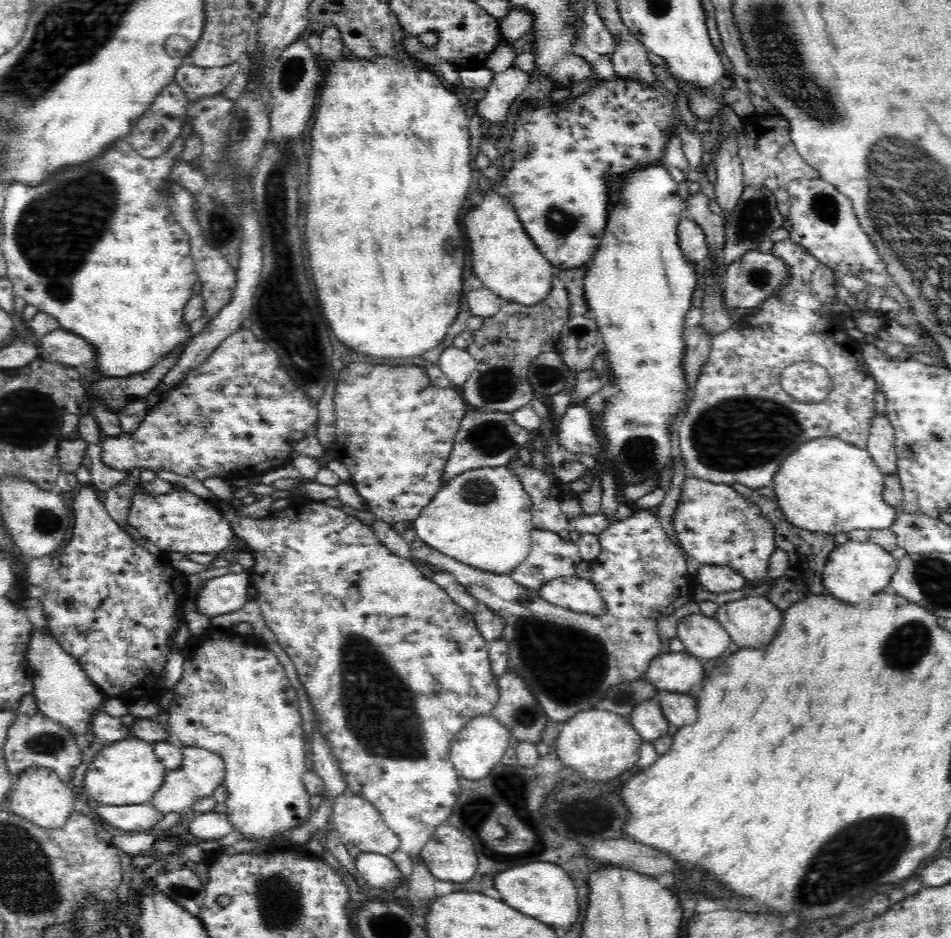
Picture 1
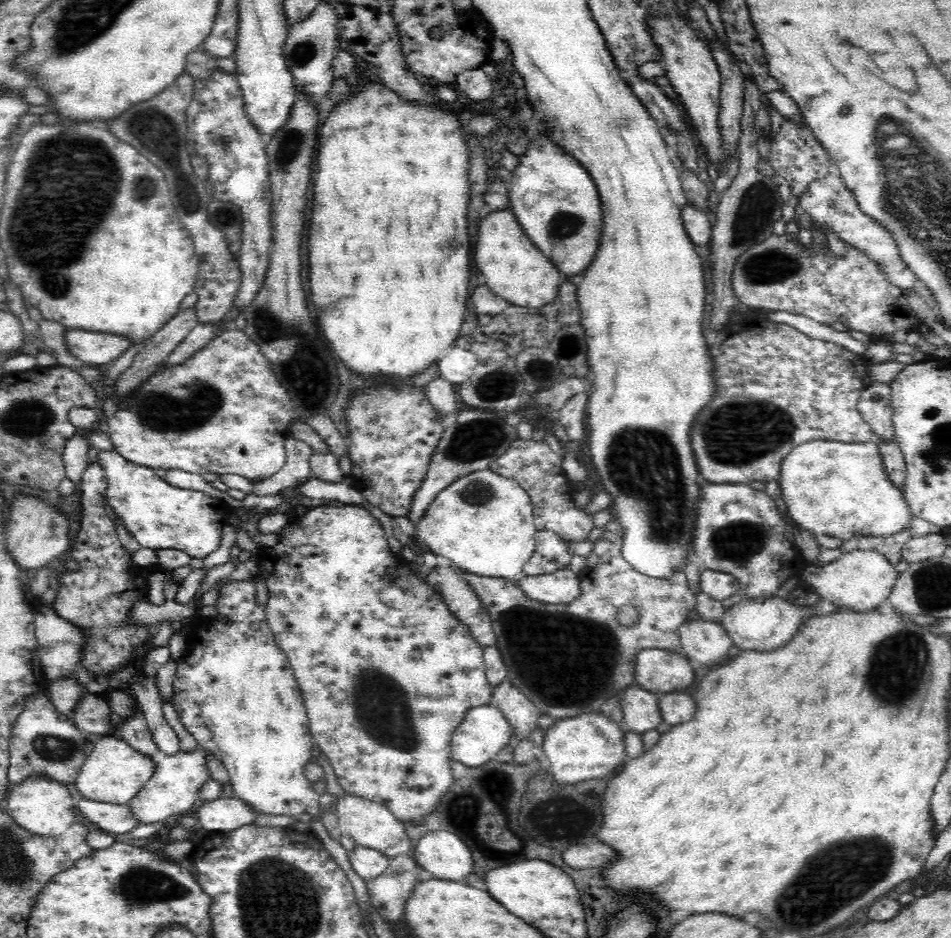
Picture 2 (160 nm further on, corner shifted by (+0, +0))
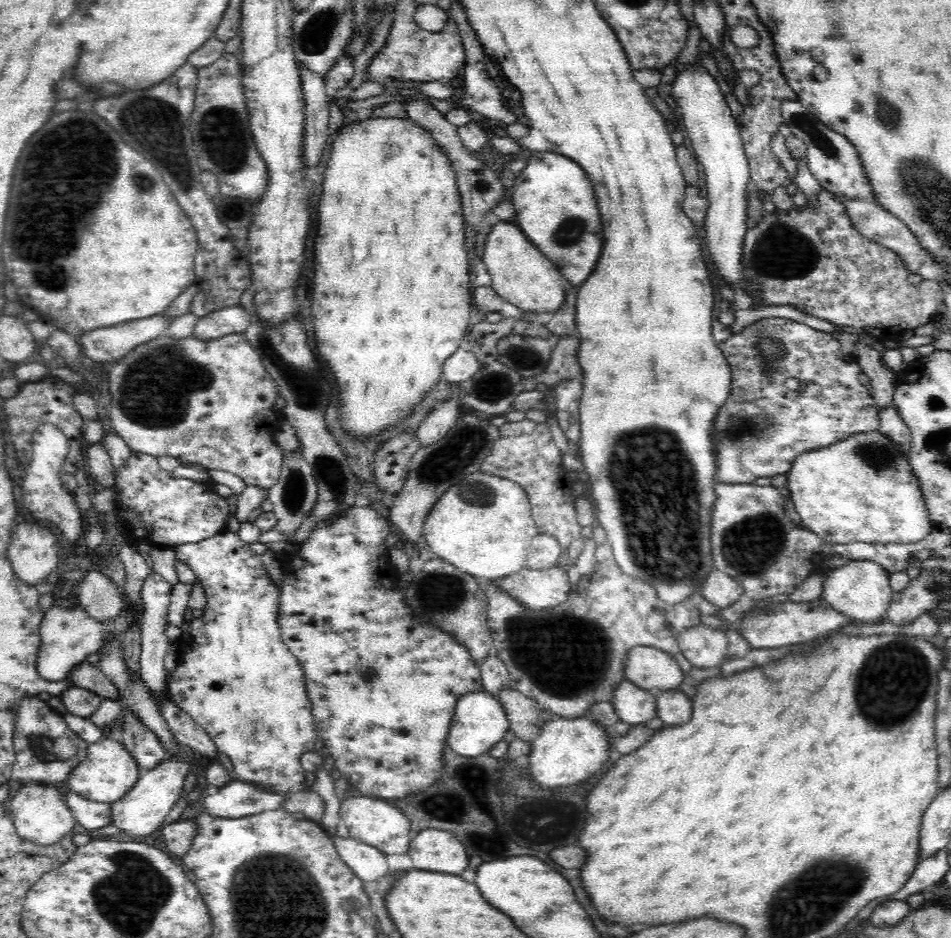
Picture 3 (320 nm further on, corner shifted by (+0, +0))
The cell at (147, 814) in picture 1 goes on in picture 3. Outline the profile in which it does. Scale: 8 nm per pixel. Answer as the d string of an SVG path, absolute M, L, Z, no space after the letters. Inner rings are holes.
M70 791L64 799L78 824L86 830L96 830L111 824L110 803L92 802L74 791Z

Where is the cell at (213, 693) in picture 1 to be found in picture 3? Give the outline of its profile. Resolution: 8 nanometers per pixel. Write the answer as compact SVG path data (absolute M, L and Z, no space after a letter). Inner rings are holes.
M225 530L206 541L176 545L172 548L175 551L175 558L182 560L188 568L191 568L198 582L202 584L207 602L203 607L203 615L199 619L193 620L190 624L192 628L188 630L188 634L178 641L179 662L167 684L167 695L178 703L178 708L186 711L186 714L189 714L200 727L206 729L206 733L214 739L214 744L220 752L229 756L234 772L236 772L236 778L242 779L242 781L250 781L250 783L258 783L266 791L278 791L278 793L282 791L282 793L288 794L298 791L312 791L311 788L306 788L306 785L304 785L305 770L301 765L300 757L308 751L315 750L314 744L316 744L319 736L316 725L314 725L312 705L310 705L308 693L306 693L305 674L302 670L302 663L290 653L290 649L282 641L282 630L278 625L278 598L280 598L281 588L272 581L262 565L260 555L254 554L250 545L250 543L241 540L238 534Z

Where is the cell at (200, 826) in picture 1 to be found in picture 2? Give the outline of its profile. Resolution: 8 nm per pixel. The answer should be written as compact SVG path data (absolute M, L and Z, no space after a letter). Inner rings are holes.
M220 797L204 802L195 816L209 833L213 833L236 830L239 826L253 823L258 813L236 797Z

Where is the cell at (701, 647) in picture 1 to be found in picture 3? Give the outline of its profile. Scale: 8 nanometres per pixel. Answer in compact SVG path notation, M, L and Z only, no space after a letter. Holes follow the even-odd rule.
M700 624L684 630L678 637L679 652L694 667L720 666L727 655L728 639L721 630Z

